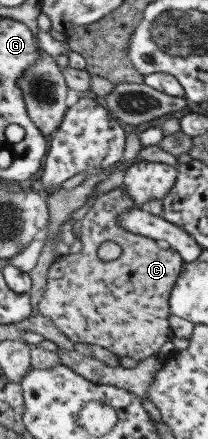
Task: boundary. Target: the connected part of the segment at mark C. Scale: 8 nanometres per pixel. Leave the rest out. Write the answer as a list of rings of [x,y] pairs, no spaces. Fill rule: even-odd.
[[[123,186],[97,196],[92,207],[81,219],[82,230],[78,239],[81,250],[66,255],[50,266],[37,313],[49,317],[72,343],[100,345],[118,357],[131,357],[142,361],[160,353],[161,347],[172,339],[172,331],[168,326],[168,318],[171,315],[168,310],[169,299],[172,288],[184,270],[184,261],[175,249],[162,248],[158,241],[132,234],[119,226],[119,215],[132,208],[138,208],[138,205]],[[106,241],[113,241],[121,247],[122,254],[116,260],[104,262],[98,258],[96,251]]]

